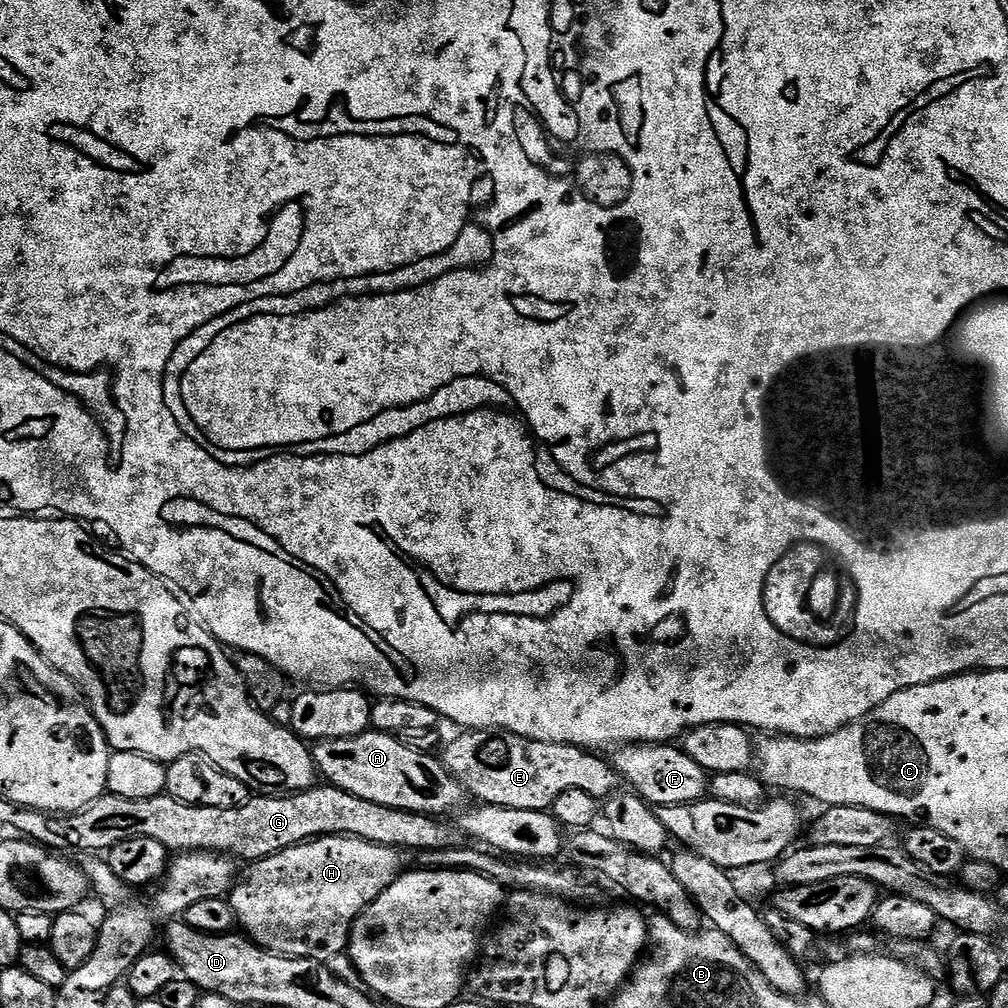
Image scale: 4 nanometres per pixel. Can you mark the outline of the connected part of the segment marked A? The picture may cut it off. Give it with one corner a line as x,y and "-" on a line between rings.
369,730
354,738
320,740
311,749
316,769
323,779
324,777
327,779
325,781
329,785
342,788
366,801
377,802
379,805
407,812
425,812
426,815
437,818
448,814
444,812
454,811
455,813
465,803
463,800
464,796
466,797
466,789
445,766
443,759
427,752
411,749
410,746
404,746
393,733

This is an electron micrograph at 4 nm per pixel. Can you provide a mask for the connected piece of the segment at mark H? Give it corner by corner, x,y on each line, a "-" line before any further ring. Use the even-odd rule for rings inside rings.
321,836
318,840
307,840
305,844
295,844
292,848
287,848
278,854
268,856
264,860
258,860
247,865
248,873
245,876
243,873
237,879
230,893
230,903
236,915
236,923
241,929
245,928
243,931
255,943
259,944
262,948
268,949
270,952
277,952
280,956
307,956
309,960
327,962
334,954
347,949
348,937
352,934
352,924
354,921
368,909
368,905
378,898
378,894
382,894
382,890
389,888
400,877
400,873
405,871
404,856
405,853
399,848
366,842
357,836

